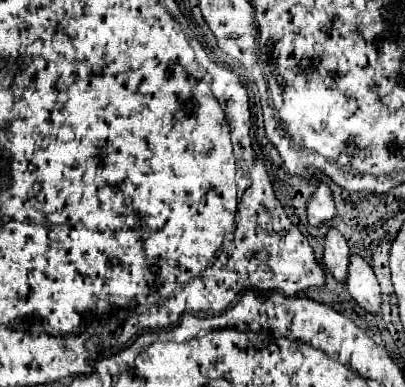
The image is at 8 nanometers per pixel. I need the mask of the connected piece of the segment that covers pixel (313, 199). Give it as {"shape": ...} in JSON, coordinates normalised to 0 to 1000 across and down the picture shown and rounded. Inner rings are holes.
{"shape":[[[788,470],[778,496],[758,517],[758,563],[768,584],[788,584],[793,574],[812,574],[827,558],[827,527],[817,512],[817,491],[802,470]]]}

